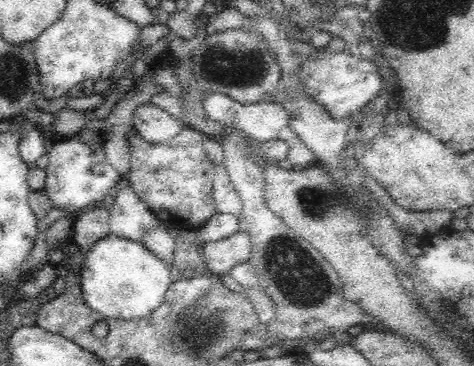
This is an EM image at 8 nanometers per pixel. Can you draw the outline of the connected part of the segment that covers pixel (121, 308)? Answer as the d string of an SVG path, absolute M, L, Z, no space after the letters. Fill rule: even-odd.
M109 234L104 239L96 241L85 256L86 261L79 276L84 303L90 311L95 311L108 319L133 320L150 316L163 304L165 292L172 284L171 264L158 259L142 243Z

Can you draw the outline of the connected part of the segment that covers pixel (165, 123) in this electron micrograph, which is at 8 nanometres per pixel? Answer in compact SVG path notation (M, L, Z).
M152 102L140 104L133 116L133 128L149 143L158 144L170 140L183 129L182 118L172 116Z

